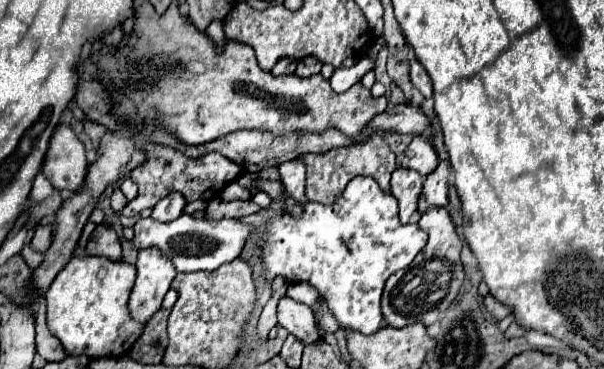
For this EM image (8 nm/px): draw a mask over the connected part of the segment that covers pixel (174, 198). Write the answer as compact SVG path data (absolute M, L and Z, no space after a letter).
M174 191L172 195L166 195L160 203L156 203L156 207L152 209L152 217L160 219L164 223L174 221L176 217L182 215L184 207L186 207L186 199L178 191Z

